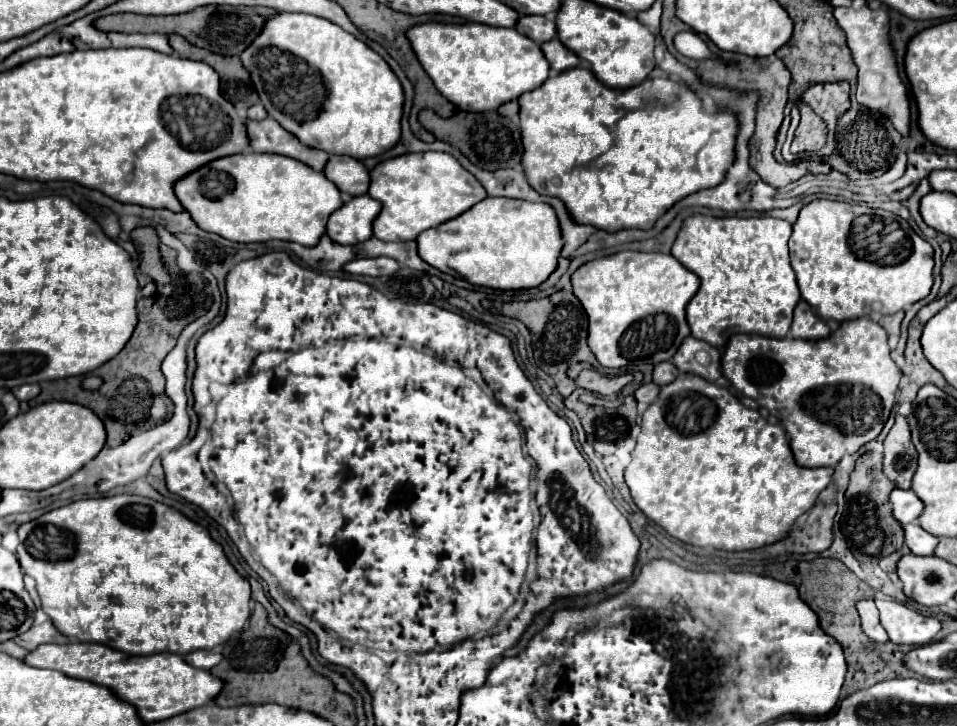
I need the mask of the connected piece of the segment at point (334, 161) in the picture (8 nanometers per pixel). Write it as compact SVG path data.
M332 156L324 168L324 174L338 186L344 198L362 196L370 188L370 172L360 160L350 156Z

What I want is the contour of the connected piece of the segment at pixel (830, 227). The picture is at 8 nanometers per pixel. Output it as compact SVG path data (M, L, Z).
M814 200L810 204L806 204L800 214L798 214L798 220L794 224L794 234L790 238L790 258L791 266L796 272L796 280L798 280L798 286L800 286L800 294L802 298L812 306L816 308L818 316L822 316L824 320L838 320L838 322L844 322L844 320L856 320L856 318L862 318L862 316L870 316L872 312L878 312L878 314L896 314L898 310L906 310L908 306L912 306L914 302L926 298L930 294L930 288L932 288L932 268L934 268L934 260L932 260L932 246L922 240L906 220L902 220L900 216L892 214L892 212L886 212L886 210L880 210L880 208L868 208L868 206L854 206L854 204L848 204L848 202L832 202L832 200Z

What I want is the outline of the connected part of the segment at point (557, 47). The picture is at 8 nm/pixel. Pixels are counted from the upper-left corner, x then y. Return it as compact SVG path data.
M558 38L542 44L542 52L550 62L550 76L558 76L566 68L580 66L580 58L574 52L570 52Z

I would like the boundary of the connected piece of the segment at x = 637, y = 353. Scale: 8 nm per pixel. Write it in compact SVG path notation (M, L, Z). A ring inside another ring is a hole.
M618 252L580 266L572 274L574 296L582 302L588 314L588 346L596 360L606 368L660 364L672 360L682 340L690 334L686 322L686 306L700 288L700 280L694 272L684 268L670 254L644 254L644 252Z

